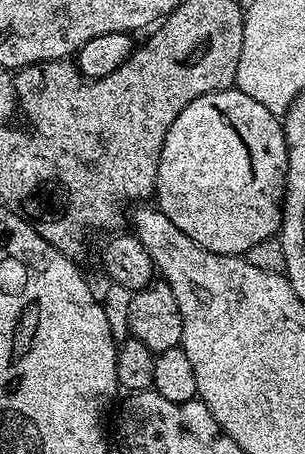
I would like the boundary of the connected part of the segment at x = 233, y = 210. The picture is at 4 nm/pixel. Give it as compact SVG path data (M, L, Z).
M237 87L188 102L172 122L168 138L164 138L154 196L156 207L192 242L216 254L245 257L252 246L277 237L282 226L282 200L286 197L286 135L282 120Z

